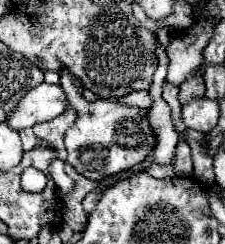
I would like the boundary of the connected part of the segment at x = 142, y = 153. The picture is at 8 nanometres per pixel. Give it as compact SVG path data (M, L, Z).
M62 74L60 86L66 92L70 106L76 110L76 122L66 130L64 144L68 150L68 164L72 164L78 174L90 180L102 180L136 166L142 158L146 158L146 154L150 154L154 146L154 132L150 130L146 110L122 106L114 100L86 102L82 98L82 84L72 74Z

